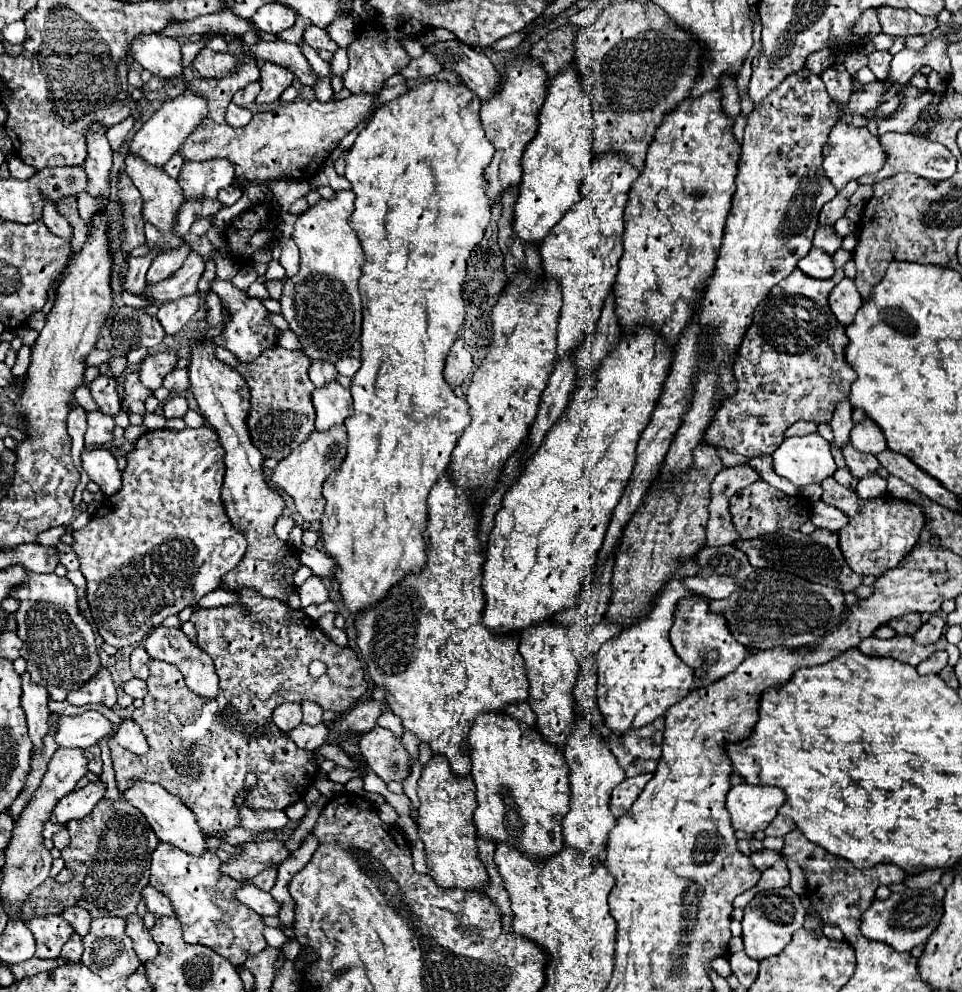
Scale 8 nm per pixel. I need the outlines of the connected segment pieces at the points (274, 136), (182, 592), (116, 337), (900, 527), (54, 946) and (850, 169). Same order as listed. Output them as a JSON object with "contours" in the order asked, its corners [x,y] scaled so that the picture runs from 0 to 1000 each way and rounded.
{"contours":[[[[240,39],[238,49],[244,51],[244,57],[253,64],[244,76],[236,80],[203,80],[196,84],[196,90],[207,92],[215,98],[219,114],[217,118],[194,138],[192,146],[186,150],[190,160],[194,162],[215,162],[215,160],[238,160],[244,166],[244,176],[253,176],[257,180],[321,180],[330,174],[336,162],[346,154],[350,144],[365,134],[373,124],[381,122],[390,112],[392,94],[381,96],[365,96],[354,102],[311,102],[294,106],[294,110],[286,110],[284,114],[263,116],[261,124],[242,130],[234,122],[234,100],[242,100],[242,96],[257,88],[261,82],[269,80],[269,64],[261,59],[261,55],[253,53],[251,39]]],[[[219,430],[153,434],[142,443],[140,453],[132,457],[126,495],[105,505],[95,525],[84,535],[76,535],[74,547],[90,584],[90,606],[97,626],[109,648],[122,654],[147,648],[176,620],[186,620],[192,612],[223,596],[230,590],[230,582],[253,564],[257,545],[242,533],[234,517],[230,505],[232,481],[232,453]]],[[[153,307],[147,311],[124,309],[115,326],[115,340],[120,352],[134,356],[144,350],[163,350],[172,340],[172,334],[163,324],[163,311],[163,307]]],[[[866,481],[858,483],[853,491],[856,491],[853,505],[870,511],[883,521],[883,528],[870,537],[872,553],[880,570],[889,578],[914,582],[920,576],[932,572],[939,559],[943,559],[943,555],[947,555],[947,551],[955,545],[955,537],[962,529],[962,519],[957,511],[953,511],[951,507],[941,503],[930,503],[926,497],[920,497],[918,501],[910,501],[910,503],[895,503],[891,495],[872,489]]],[[[59,922],[34,924],[26,932],[38,947],[36,965],[41,967],[59,967],[63,961],[63,955],[76,943],[76,934],[63,922],[61,924]]],[[[872,122],[860,140],[860,146],[856,148],[856,170],[858,170],[858,178],[866,184],[866,189],[870,193],[874,193],[883,182],[893,180],[899,174],[912,174],[920,162],[922,162],[922,154],[918,152],[916,144],[912,138],[907,138],[901,130],[893,130],[887,128],[878,122]]]]}

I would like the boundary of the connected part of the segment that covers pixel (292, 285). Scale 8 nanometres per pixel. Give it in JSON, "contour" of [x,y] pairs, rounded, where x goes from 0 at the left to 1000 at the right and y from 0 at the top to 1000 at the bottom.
{"contour":[[[350,193],[346,201],[330,203],[307,225],[305,243],[313,253],[309,277],[296,281],[292,311],[302,334],[315,346],[321,362],[350,362],[363,358],[365,348],[375,338],[375,301],[371,283],[377,267],[377,251],[363,227],[367,213],[367,193]]]}

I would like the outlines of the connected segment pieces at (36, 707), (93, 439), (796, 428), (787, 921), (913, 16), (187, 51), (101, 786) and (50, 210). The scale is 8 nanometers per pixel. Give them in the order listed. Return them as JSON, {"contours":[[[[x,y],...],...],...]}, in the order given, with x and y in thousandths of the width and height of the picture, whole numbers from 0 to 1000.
{"contours":[[[[28,678],[24,682],[24,703],[22,711],[28,721],[28,731],[30,731],[30,743],[34,747],[34,755],[45,753],[45,743],[49,739],[49,723],[51,723],[51,699],[47,693],[38,691],[32,686]]],[[[90,414],[88,447],[99,451],[99,449],[109,449],[117,445],[117,430],[120,430],[120,424],[111,422],[111,418],[103,414]]],[[[828,424],[824,426],[820,432],[818,432],[818,439],[816,441],[824,441],[824,439],[843,439],[843,436],[849,436],[849,428],[851,426],[845,426],[845,424]]],[[[822,894],[795,896],[772,918],[774,924],[770,930],[772,930],[774,961],[787,969],[810,963],[810,959],[814,959],[814,955],[822,949],[822,943],[835,934],[837,926],[837,916],[833,912],[833,906],[822,898]]],[[[918,5],[912,9],[912,17],[918,27],[918,33],[928,37],[964,35],[974,29],[974,17],[959,17],[947,9],[930,9]]],[[[217,31],[209,41],[205,41],[205,43],[192,43],[188,49],[190,49],[190,68],[194,68],[205,55],[207,55],[207,51],[215,45],[215,41],[221,37],[221,35],[226,35],[223,31]]],[[[99,787],[88,791],[82,797],[72,799],[68,805],[63,805],[55,820],[53,820],[53,830],[70,830],[74,826],[84,826],[86,822],[93,822],[95,816],[107,805],[109,801],[109,789],[107,787]]],[[[53,203],[47,205],[47,211],[45,211],[45,225],[47,225],[47,227],[51,229],[51,233],[55,233],[59,239],[70,241],[70,243],[76,241],[76,231],[74,231],[74,227],[70,225],[68,219],[63,219],[63,217],[59,215],[59,211],[55,209]]]]}

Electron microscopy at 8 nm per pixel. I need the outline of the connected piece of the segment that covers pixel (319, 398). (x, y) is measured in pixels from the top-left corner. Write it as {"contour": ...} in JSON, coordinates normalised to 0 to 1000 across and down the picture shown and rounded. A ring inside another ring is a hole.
{"contour":[[[342,384],[336,390],[330,390],[323,398],[323,404],[330,414],[327,430],[332,434],[340,434],[342,430],[357,426],[367,414],[365,396],[352,384]]]}

